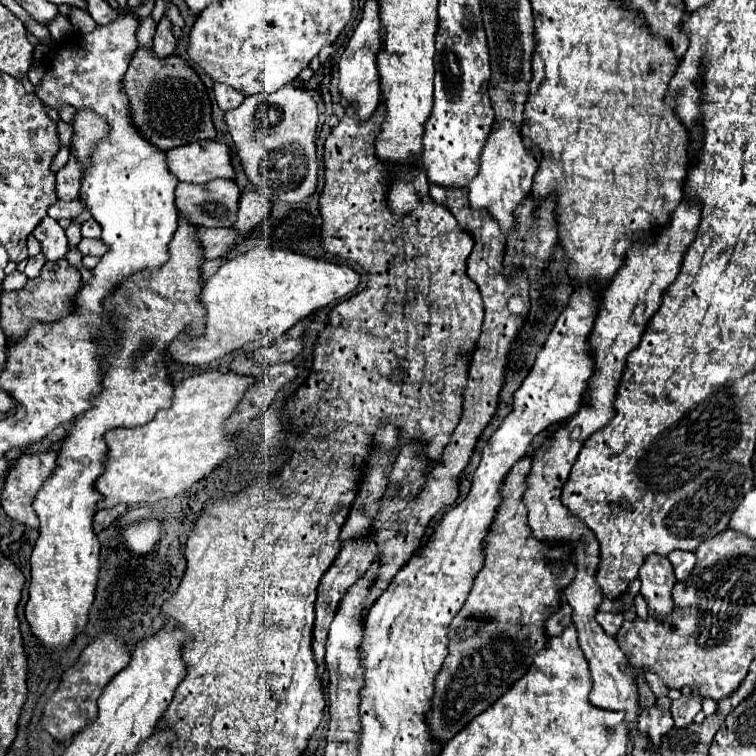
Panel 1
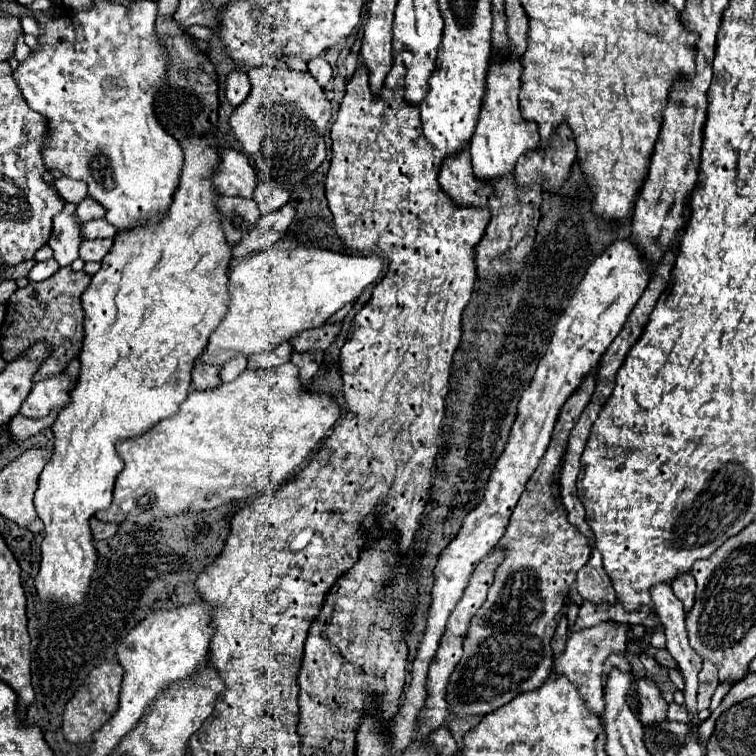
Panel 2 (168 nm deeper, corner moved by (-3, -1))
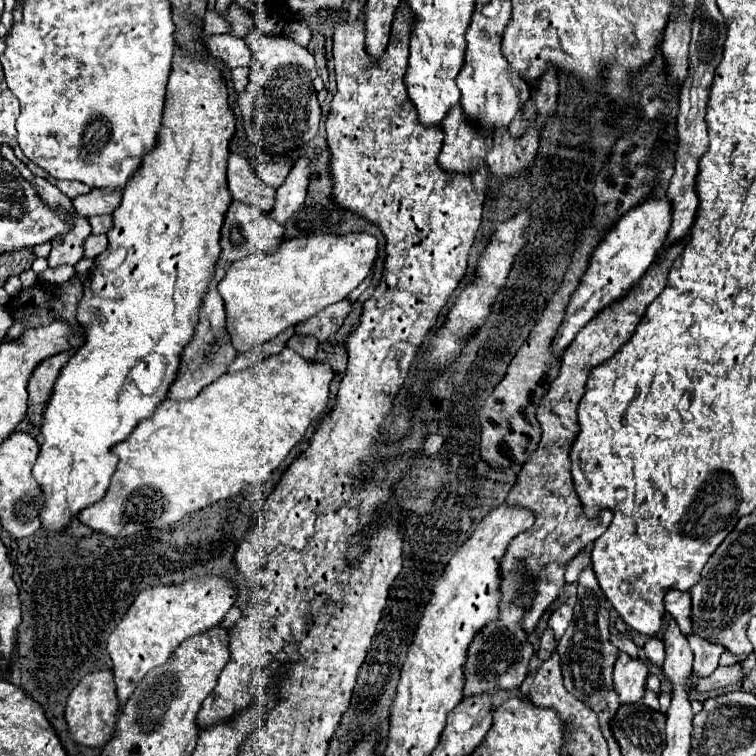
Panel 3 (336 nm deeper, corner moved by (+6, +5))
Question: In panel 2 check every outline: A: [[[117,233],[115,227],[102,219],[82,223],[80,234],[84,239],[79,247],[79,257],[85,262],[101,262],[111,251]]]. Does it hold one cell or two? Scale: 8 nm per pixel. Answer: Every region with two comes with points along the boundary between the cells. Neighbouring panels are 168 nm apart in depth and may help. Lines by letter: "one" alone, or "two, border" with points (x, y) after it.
A: two, border (84, 239), (104, 237), (111, 237), (113, 239)

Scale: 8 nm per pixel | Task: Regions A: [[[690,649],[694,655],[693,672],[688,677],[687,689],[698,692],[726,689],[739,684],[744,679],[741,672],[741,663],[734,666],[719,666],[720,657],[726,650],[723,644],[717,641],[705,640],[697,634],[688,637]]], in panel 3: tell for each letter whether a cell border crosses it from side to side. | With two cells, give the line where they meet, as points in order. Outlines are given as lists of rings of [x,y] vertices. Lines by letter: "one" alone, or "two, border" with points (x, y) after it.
A: two, border (719, 666), (702, 677), (697, 676), (694, 671)

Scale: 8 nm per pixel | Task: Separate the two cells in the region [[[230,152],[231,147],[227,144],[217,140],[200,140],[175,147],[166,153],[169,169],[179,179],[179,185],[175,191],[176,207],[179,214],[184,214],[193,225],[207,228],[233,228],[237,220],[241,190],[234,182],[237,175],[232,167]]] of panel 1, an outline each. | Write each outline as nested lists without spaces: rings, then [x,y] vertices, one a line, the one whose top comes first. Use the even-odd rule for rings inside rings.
[[[200,140],[168,150],[168,166],[179,182],[206,185],[214,179],[236,179],[231,147],[217,140]]]
[[[214,179],[206,185],[179,182],[175,196],[179,214],[184,214],[193,225],[207,228],[233,228],[237,220],[241,190],[234,180]]]

